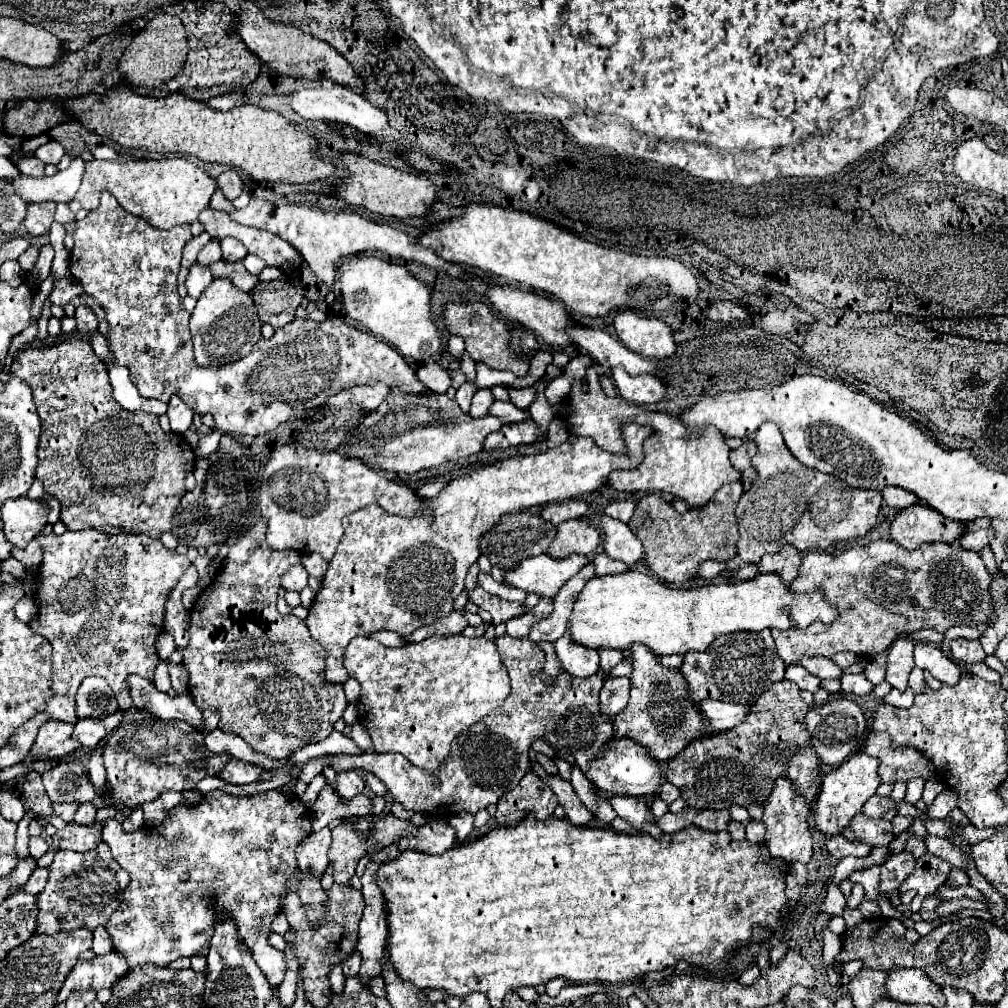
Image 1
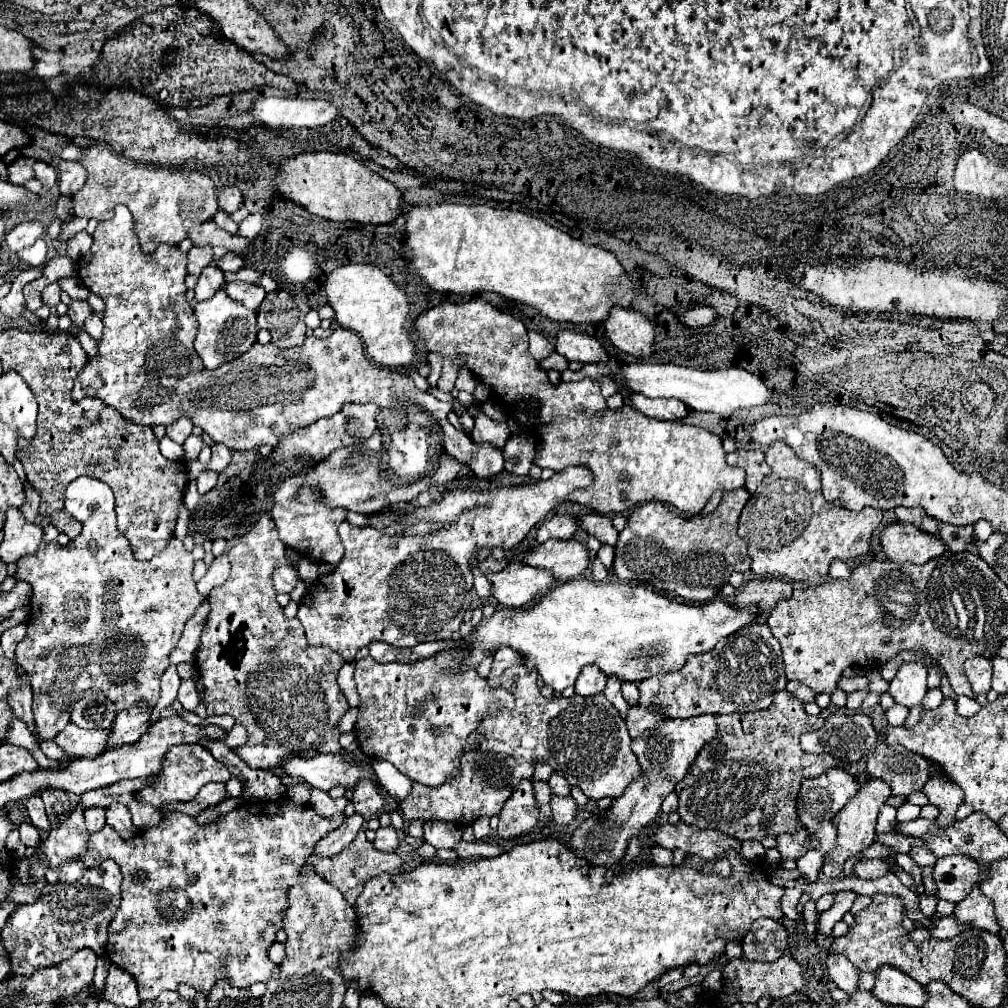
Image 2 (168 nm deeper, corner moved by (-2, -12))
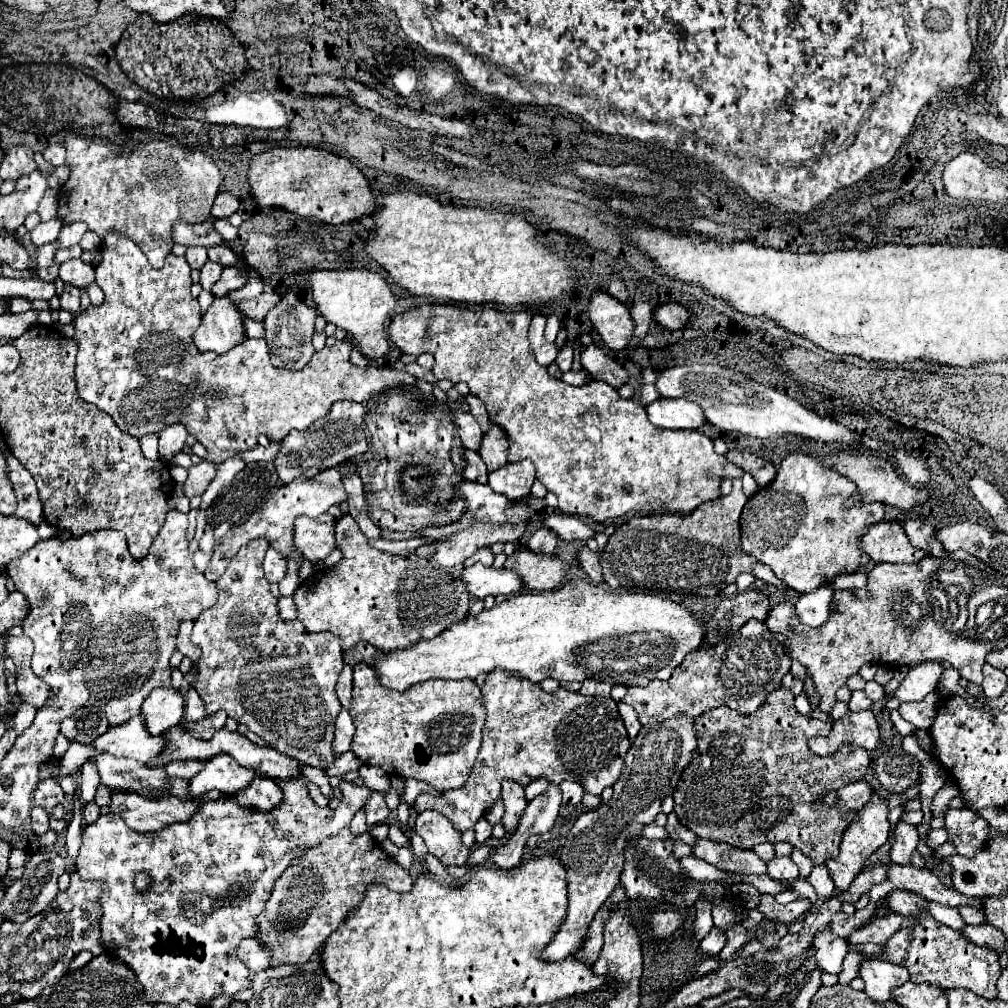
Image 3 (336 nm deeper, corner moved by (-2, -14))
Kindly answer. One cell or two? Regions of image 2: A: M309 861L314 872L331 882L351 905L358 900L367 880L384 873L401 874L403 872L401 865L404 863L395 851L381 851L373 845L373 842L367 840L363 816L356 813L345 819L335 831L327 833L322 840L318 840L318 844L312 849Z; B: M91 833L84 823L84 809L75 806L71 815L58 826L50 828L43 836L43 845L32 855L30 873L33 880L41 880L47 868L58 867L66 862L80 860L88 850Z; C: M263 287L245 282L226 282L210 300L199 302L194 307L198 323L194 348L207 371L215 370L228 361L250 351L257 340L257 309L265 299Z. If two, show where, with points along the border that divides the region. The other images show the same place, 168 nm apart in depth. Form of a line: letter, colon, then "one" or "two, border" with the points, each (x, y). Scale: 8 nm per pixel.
A: two, border (364, 828), (341, 851), (329, 856), (311, 857)
B: one
C: two, border (222, 286), (230, 297), (237, 299), (246, 307), (255, 311)

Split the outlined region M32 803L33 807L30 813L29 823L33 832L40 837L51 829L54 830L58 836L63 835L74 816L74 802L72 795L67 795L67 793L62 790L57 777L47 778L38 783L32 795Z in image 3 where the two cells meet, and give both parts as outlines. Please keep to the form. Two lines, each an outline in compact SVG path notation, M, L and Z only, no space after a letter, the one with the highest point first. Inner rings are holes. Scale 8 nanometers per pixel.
M57 777L41 780L32 795L33 806L38 806L47 812L50 829L58 836L63 835L73 818L74 802L72 795L62 790Z
M38 806L32 807L29 823L33 832L37 834L38 837L46 834L46 832L48 832L48 830L50 829L50 822L47 812L45 811L45 809Z

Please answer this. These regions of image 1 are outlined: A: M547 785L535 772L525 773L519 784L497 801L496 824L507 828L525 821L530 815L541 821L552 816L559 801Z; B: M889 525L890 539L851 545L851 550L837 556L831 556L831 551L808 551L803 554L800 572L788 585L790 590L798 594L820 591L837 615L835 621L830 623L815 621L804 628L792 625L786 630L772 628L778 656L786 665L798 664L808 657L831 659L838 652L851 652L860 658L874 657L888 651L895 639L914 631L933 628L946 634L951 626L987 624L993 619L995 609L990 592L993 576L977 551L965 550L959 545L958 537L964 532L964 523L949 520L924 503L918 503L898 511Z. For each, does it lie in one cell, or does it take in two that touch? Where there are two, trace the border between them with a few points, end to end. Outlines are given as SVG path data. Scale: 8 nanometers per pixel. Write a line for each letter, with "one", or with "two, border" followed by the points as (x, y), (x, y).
A: one
B: two, border (889, 539), (907, 549), (914, 549), (923, 543), (930, 543), (932, 541), (957, 541)

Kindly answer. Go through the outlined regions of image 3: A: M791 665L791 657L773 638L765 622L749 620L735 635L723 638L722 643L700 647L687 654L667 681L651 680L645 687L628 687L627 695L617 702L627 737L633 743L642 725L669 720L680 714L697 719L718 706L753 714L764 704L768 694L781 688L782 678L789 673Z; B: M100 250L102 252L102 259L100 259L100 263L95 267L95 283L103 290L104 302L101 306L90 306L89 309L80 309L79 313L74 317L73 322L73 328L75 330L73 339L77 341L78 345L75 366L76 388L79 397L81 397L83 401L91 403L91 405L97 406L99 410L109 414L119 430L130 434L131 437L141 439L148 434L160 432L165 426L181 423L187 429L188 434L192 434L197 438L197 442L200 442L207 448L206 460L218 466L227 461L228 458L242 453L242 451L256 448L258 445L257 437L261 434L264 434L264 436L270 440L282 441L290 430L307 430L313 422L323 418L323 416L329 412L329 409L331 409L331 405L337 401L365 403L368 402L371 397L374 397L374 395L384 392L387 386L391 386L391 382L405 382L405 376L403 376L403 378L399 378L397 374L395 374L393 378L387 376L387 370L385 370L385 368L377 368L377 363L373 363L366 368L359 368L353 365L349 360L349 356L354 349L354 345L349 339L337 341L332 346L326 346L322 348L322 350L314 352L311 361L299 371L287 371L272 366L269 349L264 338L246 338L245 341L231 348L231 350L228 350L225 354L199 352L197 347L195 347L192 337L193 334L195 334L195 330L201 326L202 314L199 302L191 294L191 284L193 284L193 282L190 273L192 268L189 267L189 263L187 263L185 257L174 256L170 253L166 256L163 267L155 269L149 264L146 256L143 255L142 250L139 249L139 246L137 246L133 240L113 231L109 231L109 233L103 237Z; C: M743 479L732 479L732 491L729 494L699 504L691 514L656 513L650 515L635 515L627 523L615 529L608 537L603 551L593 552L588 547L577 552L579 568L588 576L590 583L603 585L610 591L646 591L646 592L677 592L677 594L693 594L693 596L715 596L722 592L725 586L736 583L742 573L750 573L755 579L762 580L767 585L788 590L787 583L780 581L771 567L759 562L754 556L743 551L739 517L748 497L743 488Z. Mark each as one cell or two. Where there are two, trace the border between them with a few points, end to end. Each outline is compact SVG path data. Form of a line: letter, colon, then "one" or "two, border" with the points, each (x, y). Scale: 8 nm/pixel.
A: two, border (621, 701), (627, 703), (634, 710), (637, 719), (642, 724)
B: one
C: two, border (600, 552), (599, 565), (604, 583)

